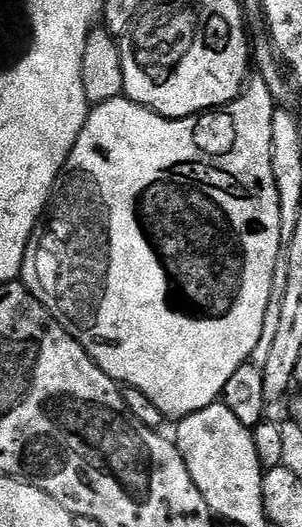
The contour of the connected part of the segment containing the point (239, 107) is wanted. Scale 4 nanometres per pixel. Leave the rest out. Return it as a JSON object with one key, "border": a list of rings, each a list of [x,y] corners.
{"border":[[[254,76],[247,81],[243,91],[238,97],[234,98],[226,106],[220,106],[217,110],[207,110],[192,118],[166,118],[162,114],[158,114],[148,107],[140,105],[138,102],[125,96],[113,98],[107,102],[97,103],[87,113],[86,122],[82,126],[80,136],[76,140],[76,144],[72,148],[72,152],[68,156],[68,160],[64,164],[64,168],[58,174],[58,179],[54,182],[54,193],[50,196],[50,202],[46,206],[46,211],[42,213],[42,217],[38,219],[38,228],[30,242],[26,246],[24,252],[24,260],[22,261],[22,273],[20,281],[30,291],[39,298],[41,302],[48,308],[48,312],[57,322],[68,332],[83,348],[88,352],[88,356],[94,361],[104,373],[114,382],[122,386],[131,386],[132,388],[140,388],[140,392],[144,392],[144,396],[148,396],[148,400],[152,400],[152,404],[156,404],[156,408],[160,408],[160,412],[166,415],[170,420],[181,420],[188,415],[197,412],[200,409],[206,409],[209,405],[217,403],[222,396],[224,384],[228,384],[228,376],[232,376],[232,372],[236,372],[236,368],[240,368],[244,363],[251,361],[254,349],[258,345],[261,347],[264,342],[264,335],[268,330],[268,318],[266,322],[266,313],[271,313],[272,302],[270,306],[270,297],[275,297],[276,286],[274,290],[274,277],[280,274],[280,259],[284,254],[284,227],[282,224],[282,213],[280,212],[280,192],[276,188],[276,176],[272,176],[272,120],[276,103],[272,92],[268,92],[268,84],[264,84],[264,80]]]}

